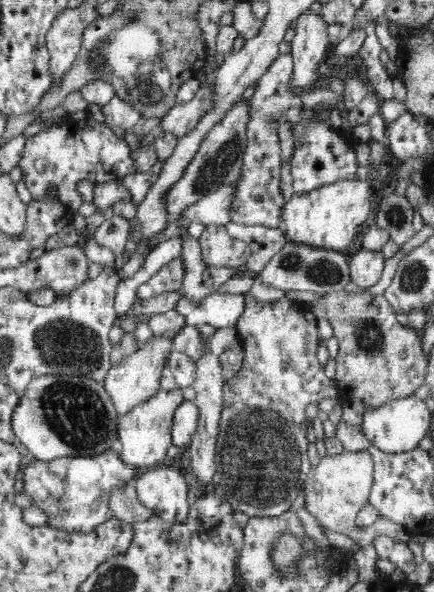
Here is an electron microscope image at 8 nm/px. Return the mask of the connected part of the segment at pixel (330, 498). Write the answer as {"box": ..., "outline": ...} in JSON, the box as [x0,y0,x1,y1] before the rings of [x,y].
{"box":[304,449,409,547],"outline":[[[367,449],[359,451],[343,451],[336,456],[326,455],[310,470],[310,478],[306,482],[304,499],[308,503],[308,511],[316,517],[321,528],[332,530],[351,538],[361,547],[371,545],[376,536],[388,536],[396,542],[406,543],[409,535],[405,526],[378,518],[372,525],[359,527],[356,514],[368,504],[374,483],[374,459]]]}

